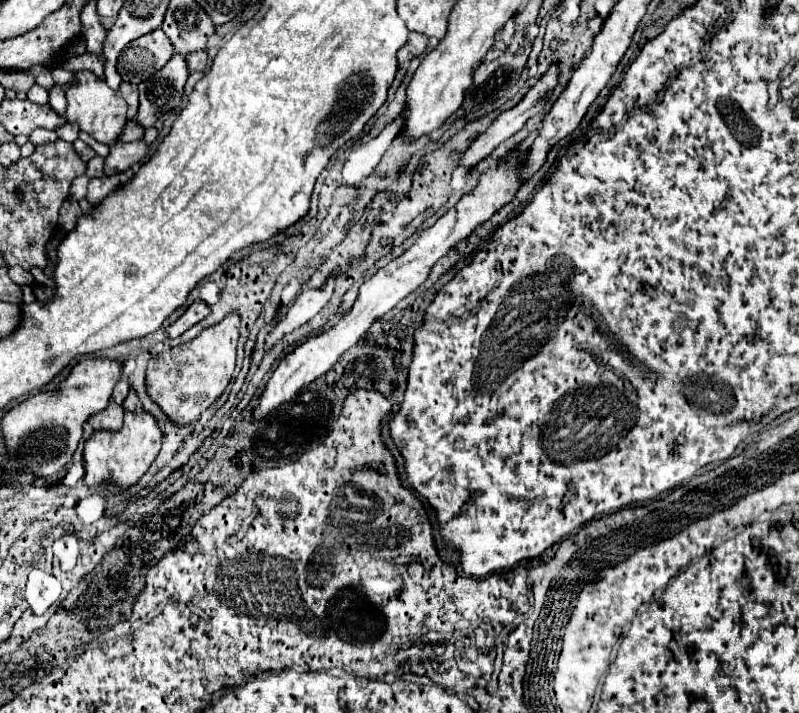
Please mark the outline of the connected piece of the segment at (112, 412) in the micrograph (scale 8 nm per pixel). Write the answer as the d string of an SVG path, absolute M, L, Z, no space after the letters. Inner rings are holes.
M113 400L105 410L93 414L87 420L87 426L91 426L91 430L119 430L121 424L123 424L123 406L115 404Z

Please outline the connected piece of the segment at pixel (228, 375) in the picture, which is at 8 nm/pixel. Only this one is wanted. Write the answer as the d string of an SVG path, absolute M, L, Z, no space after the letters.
M229 314L219 324L205 328L197 338L157 354L147 366L147 392L177 424L197 420L233 378L235 348L239 338L239 316Z

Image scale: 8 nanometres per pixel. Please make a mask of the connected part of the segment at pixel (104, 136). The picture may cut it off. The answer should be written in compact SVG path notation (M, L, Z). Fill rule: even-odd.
M91 70L75 72L71 86L65 90L67 98L67 120L79 124L79 128L91 134L95 140L105 144L115 144L127 122L127 102L123 102L117 90L111 90L105 80L97 78Z

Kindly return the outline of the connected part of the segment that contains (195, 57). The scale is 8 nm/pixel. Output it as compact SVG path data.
M195 50L193 54L187 54L189 70L203 70L207 64L207 50Z

